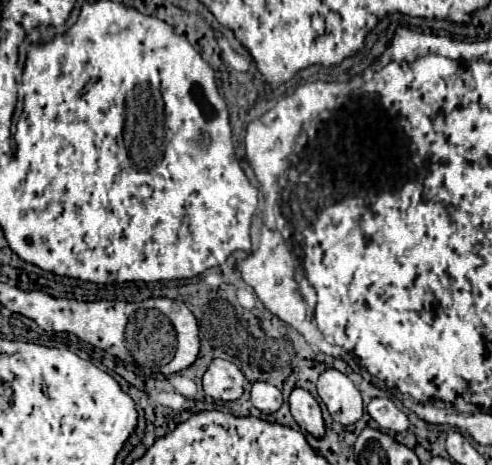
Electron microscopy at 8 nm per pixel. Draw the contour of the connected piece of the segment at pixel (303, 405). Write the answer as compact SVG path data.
M301 387L293 389L289 395L289 407L291 407L293 419L299 423L301 429L313 433L315 437L323 435L325 429L323 429L323 417L321 417L319 403L307 389L301 389Z

